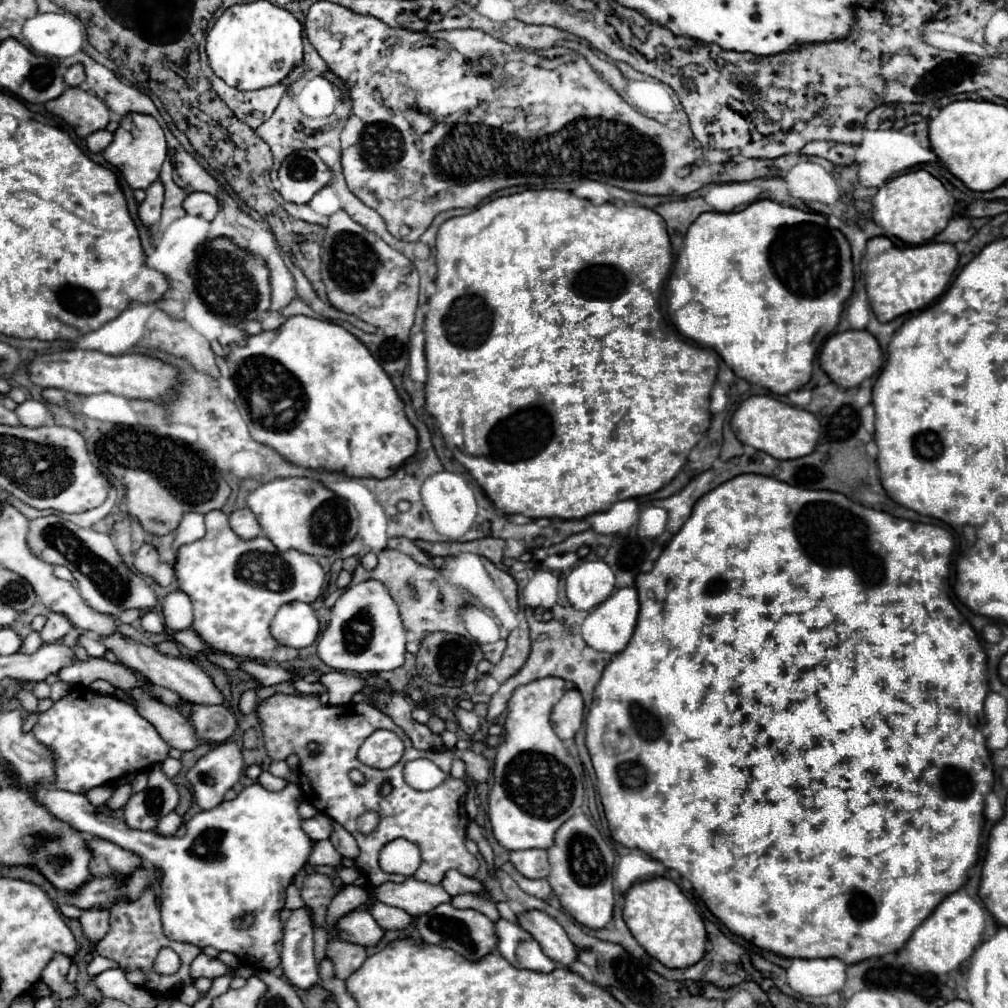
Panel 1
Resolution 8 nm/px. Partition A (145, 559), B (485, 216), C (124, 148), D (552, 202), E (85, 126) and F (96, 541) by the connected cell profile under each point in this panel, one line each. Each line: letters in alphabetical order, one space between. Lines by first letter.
A
B D
C
E
F

